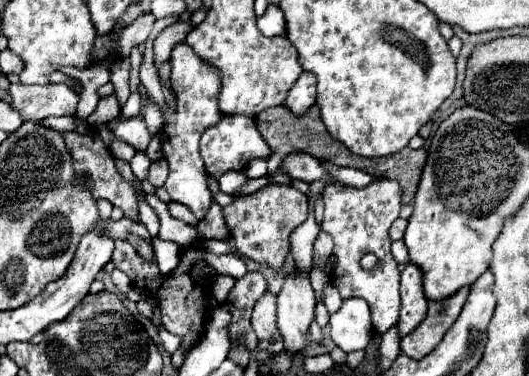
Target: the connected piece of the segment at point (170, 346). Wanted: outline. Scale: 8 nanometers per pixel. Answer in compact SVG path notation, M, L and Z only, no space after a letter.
M157 325L157 335L159 335L161 345L165 347L165 351L173 355L177 351L177 347L179 347L179 341L175 339L175 335L171 335L163 325Z

